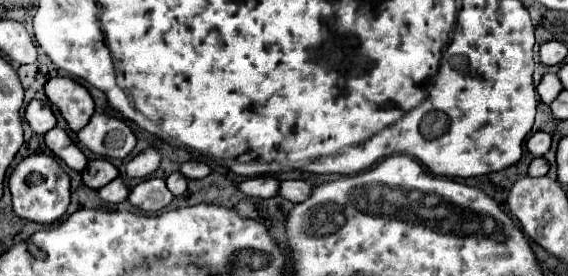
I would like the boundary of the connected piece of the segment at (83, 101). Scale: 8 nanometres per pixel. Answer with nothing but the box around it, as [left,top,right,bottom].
[45,77,93,131]

